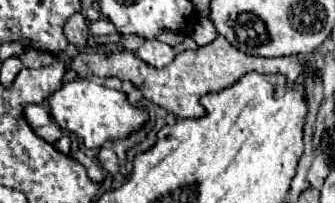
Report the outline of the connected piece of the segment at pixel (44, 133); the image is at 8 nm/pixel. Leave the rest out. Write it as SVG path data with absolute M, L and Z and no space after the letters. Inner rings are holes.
M50 123L50 125L44 125L44 127L38 127L34 133L36 133L40 139L48 141L48 143L56 143L56 141L62 137L62 131L60 131L60 127L58 127L56 123Z

